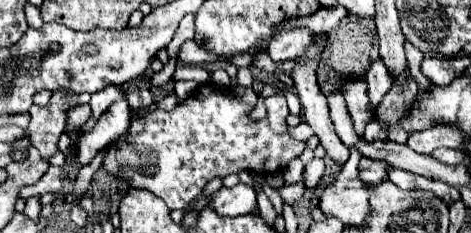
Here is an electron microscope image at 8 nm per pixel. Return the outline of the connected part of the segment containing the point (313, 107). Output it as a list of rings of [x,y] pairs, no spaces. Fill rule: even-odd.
[[[310,45],[304,51],[304,55],[300,57],[300,67],[292,71],[294,91],[302,103],[302,115],[318,135],[320,143],[326,149],[326,155],[332,157],[336,163],[344,165],[344,161],[350,155],[350,149],[344,147],[344,143],[340,143],[340,137],[336,135],[332,127],[332,119],[328,115],[326,97],[320,93],[320,87],[316,83],[318,57],[320,57],[320,49],[316,49],[314,45]]]

